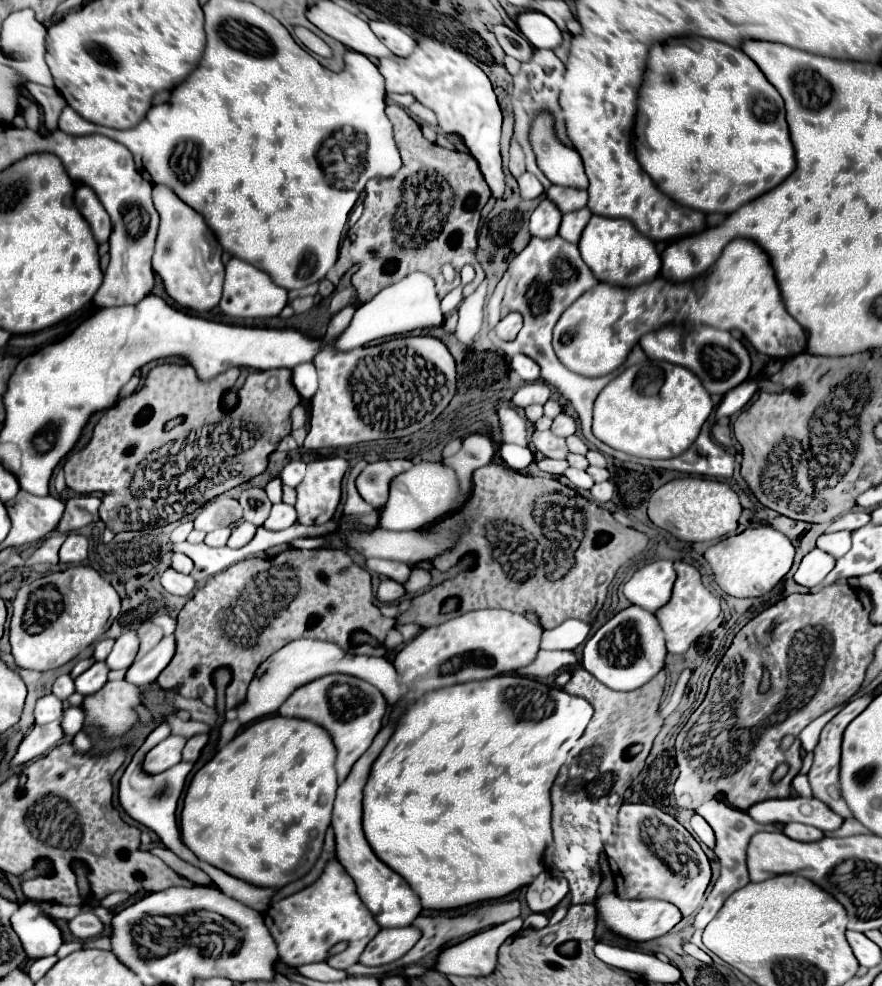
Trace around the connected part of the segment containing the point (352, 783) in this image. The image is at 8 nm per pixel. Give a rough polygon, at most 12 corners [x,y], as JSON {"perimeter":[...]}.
{"perimeter":[[389,725],[339,785],[337,859],[381,927],[407,927],[419,897],[369,847],[363,787]]}

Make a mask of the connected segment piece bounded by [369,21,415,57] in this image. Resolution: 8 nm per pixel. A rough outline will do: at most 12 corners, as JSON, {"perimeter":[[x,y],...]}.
{"perimeter":[[369,21],[395,55],[411,55],[415,41],[397,25]]}

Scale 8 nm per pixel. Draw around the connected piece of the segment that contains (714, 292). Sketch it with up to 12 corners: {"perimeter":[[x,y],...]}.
{"perimeter":[[733,239],[703,281],[597,283],[553,349],[603,377],[643,335],[685,321],[741,331],[767,357],[803,353],[767,253]]}

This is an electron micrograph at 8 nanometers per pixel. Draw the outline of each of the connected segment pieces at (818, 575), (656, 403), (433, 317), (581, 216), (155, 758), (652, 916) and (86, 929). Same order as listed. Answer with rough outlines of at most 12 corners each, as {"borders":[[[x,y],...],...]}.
{"borders":[[[825,551],[807,553],[795,573],[811,589],[827,577],[837,559]],[[627,367],[599,393],[593,433],[645,459],[695,441],[713,401],[689,369]],[[421,271],[357,307],[331,345],[443,327],[435,281]],[[587,207],[563,215],[559,235],[577,245],[591,211]],[[169,735],[155,745],[143,769],[149,775],[181,761],[185,737]],[[661,899],[595,903],[613,933],[643,943],[669,933],[681,913]],[[93,911],[71,919],[71,933],[83,941],[99,937],[103,923]]]}

